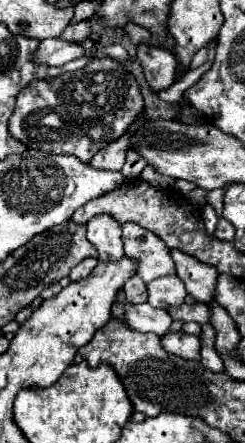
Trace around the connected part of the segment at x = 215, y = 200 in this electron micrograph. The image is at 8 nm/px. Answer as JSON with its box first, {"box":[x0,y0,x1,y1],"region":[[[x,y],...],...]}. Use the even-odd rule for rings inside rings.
{"box":[206,189,224,217],"region":[[[215,189],[208,191],[206,194],[207,203],[210,203],[214,207],[218,217],[222,216],[224,194],[224,189]]]}

